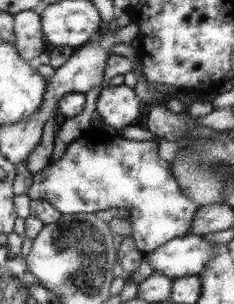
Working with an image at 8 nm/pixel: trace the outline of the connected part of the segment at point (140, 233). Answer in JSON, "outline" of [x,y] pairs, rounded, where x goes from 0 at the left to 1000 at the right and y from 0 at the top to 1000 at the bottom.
{"outline":[[[453,421],[355,428],[308,461],[248,526],[218,526],[201,546],[137,576],[137,595],[107,638],[132,655],[175,655],[235,681],[256,704],[406,701],[466,684],[530,684],[547,697],[556,776],[534,780],[496,826],[491,862],[517,875],[521,905],[573,891],[611,836],[645,832],[735,783],[808,773],[812,730],[842,678],[786,651],[761,622],[731,543],[671,516],[671,470],[650,461],[581,464],[517,454],[491,431]]]}

